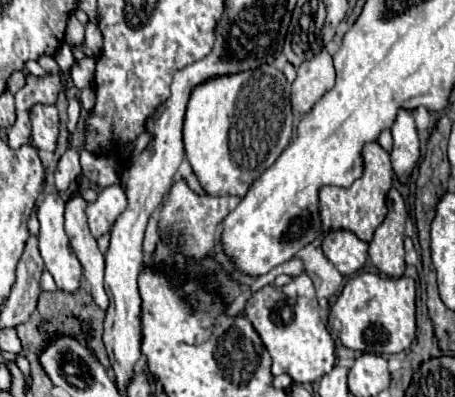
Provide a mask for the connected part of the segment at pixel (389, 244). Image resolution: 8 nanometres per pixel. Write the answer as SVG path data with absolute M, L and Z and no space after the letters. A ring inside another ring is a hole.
M396 188L388 192L388 214L370 240L370 260L386 276L404 274L404 226L408 210Z

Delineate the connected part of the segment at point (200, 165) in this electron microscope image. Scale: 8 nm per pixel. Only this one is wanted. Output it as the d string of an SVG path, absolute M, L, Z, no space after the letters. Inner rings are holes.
M260 66L258 70L246 70L238 74L224 74L218 78L208 78L206 82L194 86L190 92L186 118L184 118L184 148L186 158L198 176L202 188L210 196L244 196L250 182L268 170L278 154L288 146L292 138L292 110L290 110L290 86L280 70L274 66Z

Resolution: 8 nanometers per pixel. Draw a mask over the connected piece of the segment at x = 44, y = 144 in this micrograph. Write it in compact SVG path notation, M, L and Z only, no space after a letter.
M34 104L30 110L30 142L40 150L54 152L58 138L58 110L52 104Z

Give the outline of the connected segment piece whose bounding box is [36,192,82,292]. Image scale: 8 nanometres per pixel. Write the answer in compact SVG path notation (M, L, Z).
M48 192L42 196L42 200L38 202L38 222L40 222L40 254L44 258L46 270L54 276L56 286L64 292L74 292L80 286L80 278L82 278L82 266L74 254L74 250L70 250L70 238L66 238L66 230L64 230L64 200L60 198L58 192Z

